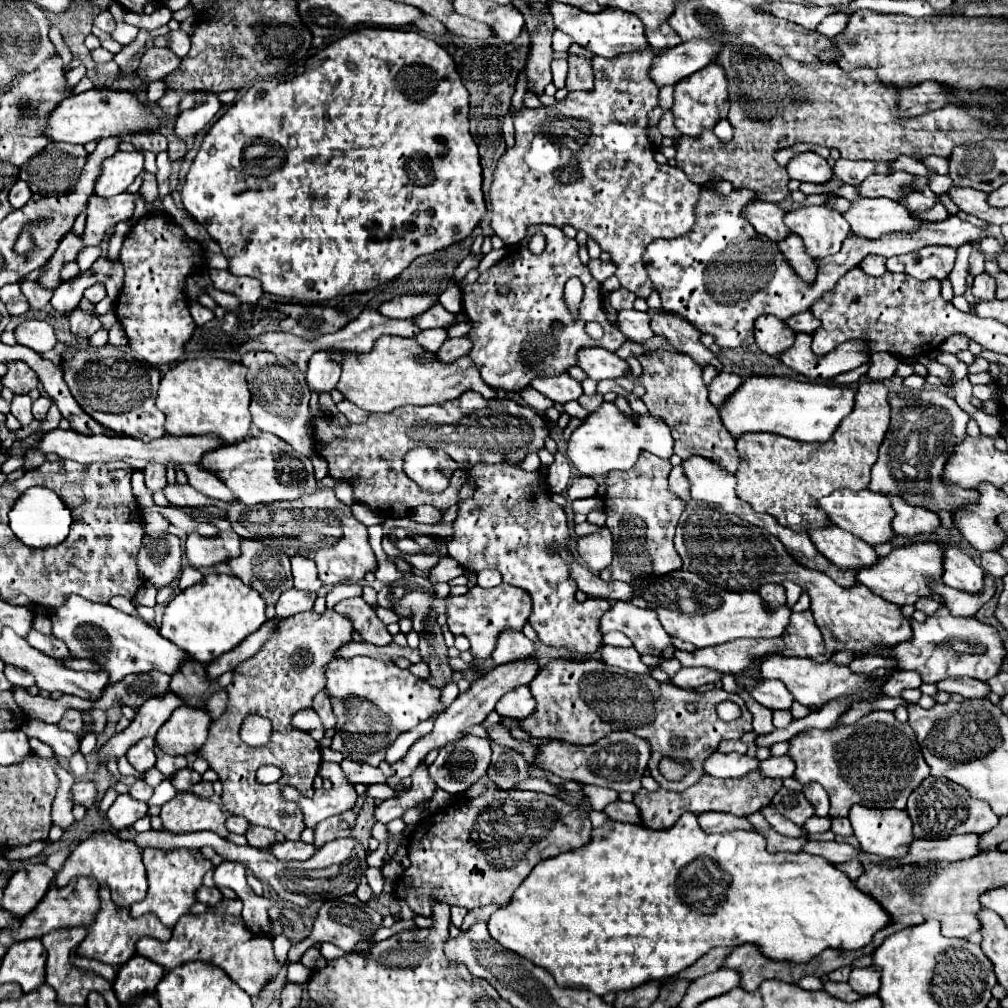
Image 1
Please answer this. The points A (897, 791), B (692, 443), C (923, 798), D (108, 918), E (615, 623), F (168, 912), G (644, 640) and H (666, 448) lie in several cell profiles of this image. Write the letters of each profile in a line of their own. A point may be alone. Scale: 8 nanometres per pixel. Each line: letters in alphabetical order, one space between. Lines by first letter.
A
B
C
D
E G
F
H

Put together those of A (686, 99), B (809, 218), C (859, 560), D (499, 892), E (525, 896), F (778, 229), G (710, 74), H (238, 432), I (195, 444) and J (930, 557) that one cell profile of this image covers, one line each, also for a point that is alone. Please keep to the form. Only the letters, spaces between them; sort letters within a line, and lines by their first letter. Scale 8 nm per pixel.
A G
B
C
D
E
F
H
I
J

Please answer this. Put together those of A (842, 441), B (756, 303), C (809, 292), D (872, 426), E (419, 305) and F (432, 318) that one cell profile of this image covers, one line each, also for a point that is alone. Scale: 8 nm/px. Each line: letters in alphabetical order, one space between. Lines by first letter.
A D
B C
E
F

